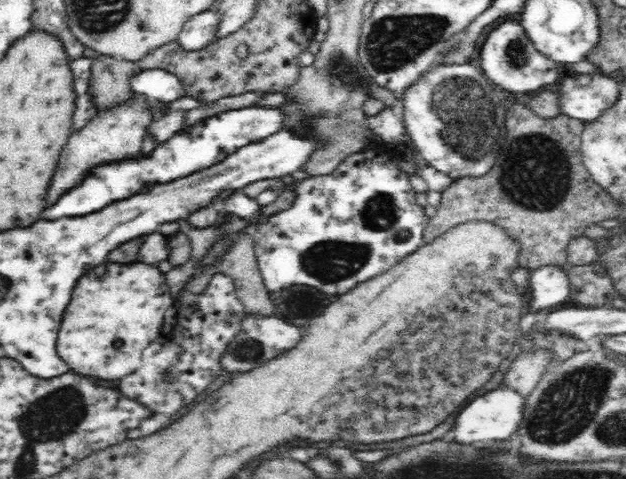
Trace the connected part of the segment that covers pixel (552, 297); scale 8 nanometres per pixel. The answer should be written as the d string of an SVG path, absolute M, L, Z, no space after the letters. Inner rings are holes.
M543 266L532 270L530 281L531 301L529 313L520 318L520 333L528 335L538 323L539 312L543 308L553 308L570 300L570 281L566 268L559 266Z

